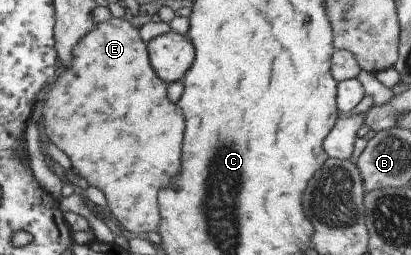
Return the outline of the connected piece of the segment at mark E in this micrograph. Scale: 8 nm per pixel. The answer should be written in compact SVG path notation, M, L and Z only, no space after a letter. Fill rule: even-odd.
M126 17L113 18L105 22L96 24L89 32L86 32L73 47L73 60L69 68L57 69L56 75L45 92L45 98L42 105L42 129L49 141L53 143L60 151L63 151L70 160L71 167L76 169L78 173L87 180L90 186L95 186L103 193L109 213L111 213L116 221L120 223L123 231L130 232L132 235L145 237L149 231L155 231L157 228L158 204L156 193L162 187L162 183L166 183L166 179L170 177L168 173L176 173L180 167L180 141L182 141L182 131L184 131L184 123L182 123L182 115L178 113L178 109L174 107L174 103L166 97L165 83L154 73L150 67L147 54L147 44L140 40L138 36L138 28L131 24Z

